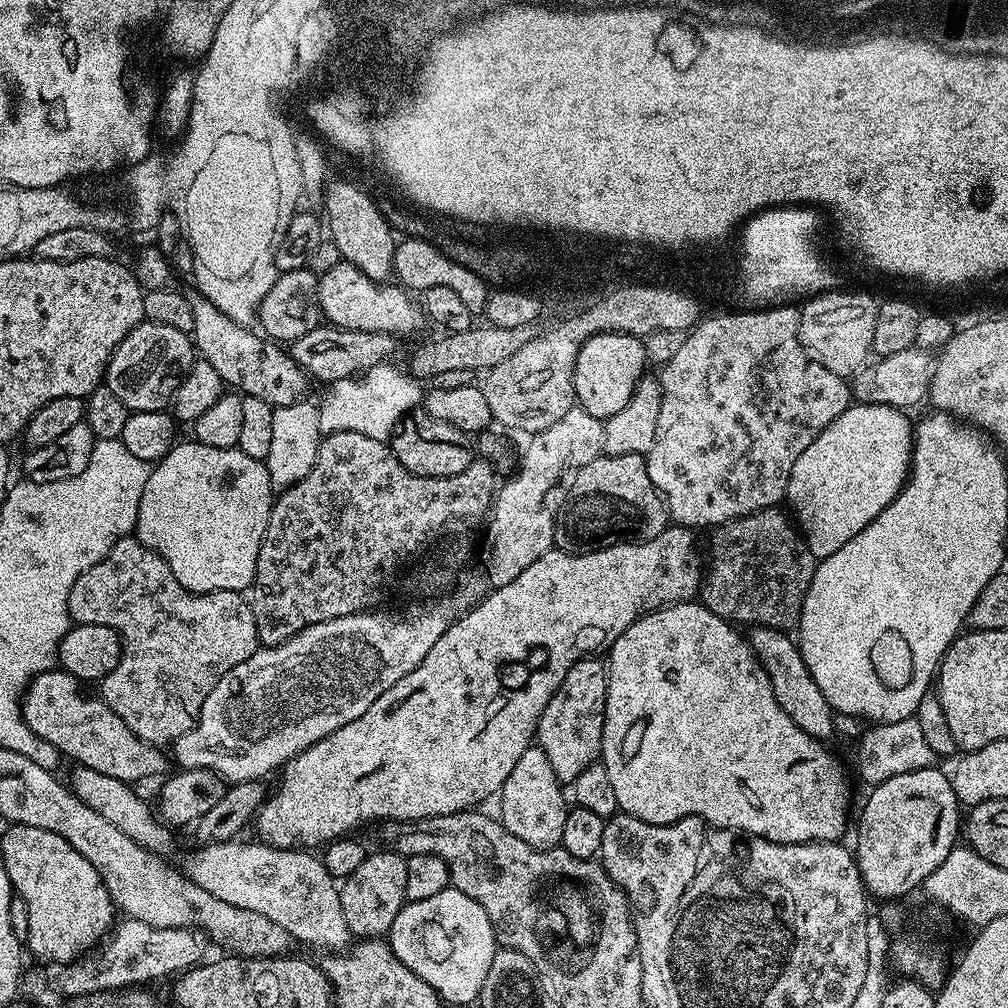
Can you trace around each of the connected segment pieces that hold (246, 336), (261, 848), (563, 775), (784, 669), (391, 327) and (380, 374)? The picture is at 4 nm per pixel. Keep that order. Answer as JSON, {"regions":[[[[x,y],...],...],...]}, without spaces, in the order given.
{"regions":[[[[192,294],[188,296],[190,310],[194,310],[194,330],[191,337],[199,359],[210,362],[214,370],[224,379],[229,389],[244,396],[262,398],[262,402],[270,402],[273,408],[290,406],[297,400],[305,399],[310,377],[308,373],[294,362],[291,351],[281,346],[277,341],[269,340],[267,336],[251,327],[244,327],[218,310],[213,302],[204,296]]],[[[242,840],[213,843],[201,847],[188,868],[189,879],[219,901],[229,902],[239,909],[254,910],[282,926],[291,939],[324,948],[326,952],[340,952],[349,947],[352,935],[342,910],[339,885],[325,868],[324,862],[305,849],[276,848],[263,842],[242,843]]],[[[585,658],[573,666],[562,678],[562,686],[554,698],[542,710],[542,718],[536,727],[535,743],[550,758],[550,766],[561,785],[571,785],[586,770],[586,766],[600,760],[602,750],[602,726],[606,714],[608,693],[608,669],[600,658]]],[[[753,627],[749,632],[752,633],[747,633],[748,644],[754,650],[758,662],[766,670],[768,685],[774,690],[774,698],[778,702],[778,706],[782,706],[782,710],[786,710],[790,722],[794,722],[794,726],[806,730],[806,734],[810,734],[815,740],[831,741],[837,717],[832,711],[830,702],[826,702],[826,694],[822,694],[822,690],[818,690],[818,682],[814,682],[810,670],[806,670],[806,662],[800,653],[799,643],[793,637],[791,640],[788,637],[791,635],[782,628]]],[[[341,262],[333,269],[319,273],[316,297],[320,303],[323,319],[337,328],[385,332],[403,338],[407,332],[416,332],[426,324],[421,305],[417,301],[415,304],[411,300],[413,297],[403,287],[392,282],[379,284],[366,278],[366,274],[358,270],[358,266],[347,262]]],[[[392,362],[374,366],[350,380],[327,385],[324,401],[319,401],[321,433],[353,432],[387,441],[394,426],[422,400],[422,384],[415,375],[395,368]]]]}

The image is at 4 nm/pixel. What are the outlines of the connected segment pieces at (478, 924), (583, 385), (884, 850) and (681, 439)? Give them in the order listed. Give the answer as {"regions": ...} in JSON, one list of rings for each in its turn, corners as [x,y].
{"regions":[[[[451,886],[434,894],[434,898],[405,903],[398,918],[394,918],[392,931],[388,933],[386,940],[392,946],[392,953],[410,970],[414,970],[414,974],[418,974],[422,982],[429,984],[445,1005],[479,1001],[486,974],[490,974],[490,962],[498,950],[496,935],[490,918],[486,918],[486,910],[482,910],[482,906],[474,902],[474,898],[466,898],[466,894]]],[[[603,332],[592,336],[580,347],[578,362],[574,366],[576,404],[584,408],[586,414],[606,421],[630,402],[645,372],[644,341],[641,337],[627,336],[624,332]]],[[[931,766],[914,770],[913,772],[898,774],[897,777],[892,777],[888,781],[875,785],[875,787],[869,791],[872,793],[869,794],[868,801],[865,802],[864,809],[860,812],[860,829],[856,832],[856,848],[854,847],[856,865],[864,879],[865,889],[867,889],[873,897],[876,895],[877,898],[880,899],[880,902],[896,902],[901,899],[899,896],[904,896],[907,892],[914,891],[915,888],[917,891],[917,889],[923,885],[924,879],[934,870],[938,870],[938,866],[942,866],[942,862],[946,862],[946,854],[950,854],[950,850],[957,847],[958,840],[956,840],[956,835],[959,837],[962,832],[962,805],[954,794],[949,773],[947,771],[939,772],[937,768],[936,766]]],[[[792,306],[768,308],[764,311],[728,310],[725,316],[701,319],[700,323],[685,335],[678,354],[674,354],[674,358],[670,358],[670,362],[666,362],[659,369],[658,379],[662,400],[654,426],[654,446],[650,446],[646,453],[650,482],[654,482],[657,492],[663,496],[664,507],[667,508],[669,517],[677,525],[693,530],[708,530],[715,525],[757,512],[759,508],[777,507],[781,503],[779,500],[783,501],[786,497],[787,482],[798,456],[850,405],[849,381],[834,374],[834,370],[826,370],[826,366],[819,364],[810,355],[804,343],[800,341],[799,311]]]]}

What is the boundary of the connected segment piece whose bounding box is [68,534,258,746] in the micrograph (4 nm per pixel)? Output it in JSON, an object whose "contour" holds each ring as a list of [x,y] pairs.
{"contour":[[[132,534],[121,536],[115,546],[106,554],[106,558],[102,558],[102,562],[90,566],[90,570],[83,572],[78,578],[78,582],[74,582],[74,586],[70,590],[68,613],[72,615],[72,619],[76,624],[94,623],[99,626],[110,626],[120,635],[123,648],[121,660],[114,667],[111,674],[99,681],[98,688],[100,688],[100,692],[98,691],[98,696],[99,699],[110,706],[110,710],[114,710],[114,714],[118,714],[118,718],[122,718],[122,722],[126,722],[126,726],[130,726],[130,730],[134,730],[134,734],[138,734],[140,740],[157,746],[171,745],[175,740],[182,738],[194,728],[200,718],[202,702],[206,702],[206,694],[210,694],[210,690],[214,690],[216,683],[227,672],[234,670],[234,666],[238,666],[238,662],[246,662],[248,658],[254,655],[258,647],[256,619],[252,613],[252,606],[241,593],[191,592],[186,590],[182,586],[182,582],[178,582],[178,578],[174,578],[170,566],[166,566],[166,562],[162,557],[154,550],[147,548],[141,540],[136,539],[135,535]]]}

